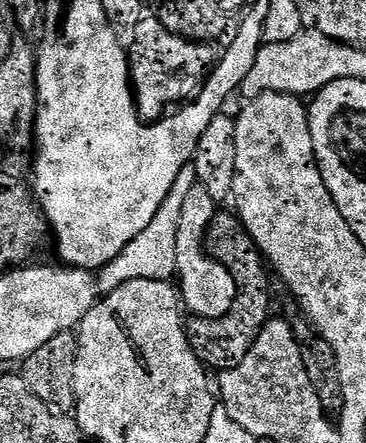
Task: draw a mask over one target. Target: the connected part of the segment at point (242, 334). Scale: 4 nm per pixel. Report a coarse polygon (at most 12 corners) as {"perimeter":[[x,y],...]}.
{"perimeter":[[217,211],[204,239],[236,283],[232,309],[186,324],[212,370],[246,358],[270,319],[270,272],[239,216]]}

